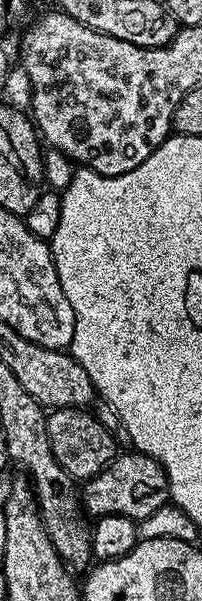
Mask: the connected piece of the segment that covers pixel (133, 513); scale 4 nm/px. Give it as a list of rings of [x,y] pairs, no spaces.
[[[137,450],[131,453],[131,456],[115,455],[107,468],[103,468],[102,471],[85,481],[80,495],[85,511],[91,517],[120,514],[139,522],[168,504],[170,487],[160,462],[156,462],[150,456],[145,456]]]

